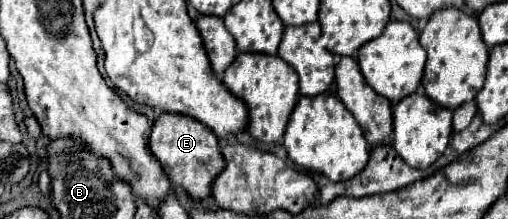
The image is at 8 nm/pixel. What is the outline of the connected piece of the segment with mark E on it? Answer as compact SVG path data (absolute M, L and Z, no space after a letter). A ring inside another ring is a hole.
M161 113L153 123L149 147L151 147L151 153L163 165L171 183L177 187L183 187L187 195L195 201L211 195L211 183L225 167L223 155L219 151L219 139L215 137L215 133L187 115Z

